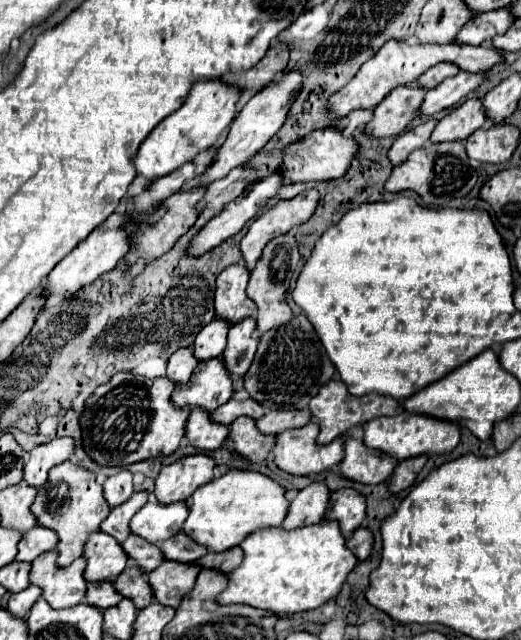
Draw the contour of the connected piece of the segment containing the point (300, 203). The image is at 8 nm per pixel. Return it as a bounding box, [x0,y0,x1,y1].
[241,188,319,270]

